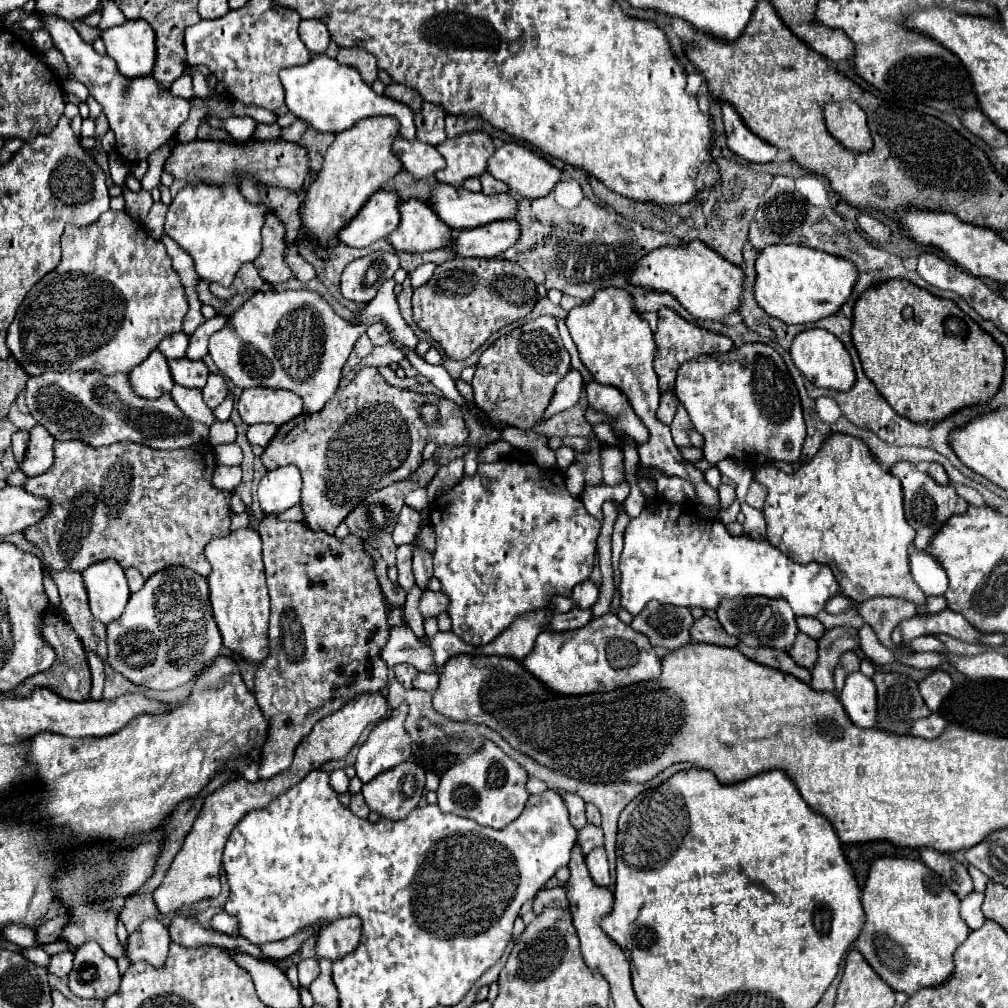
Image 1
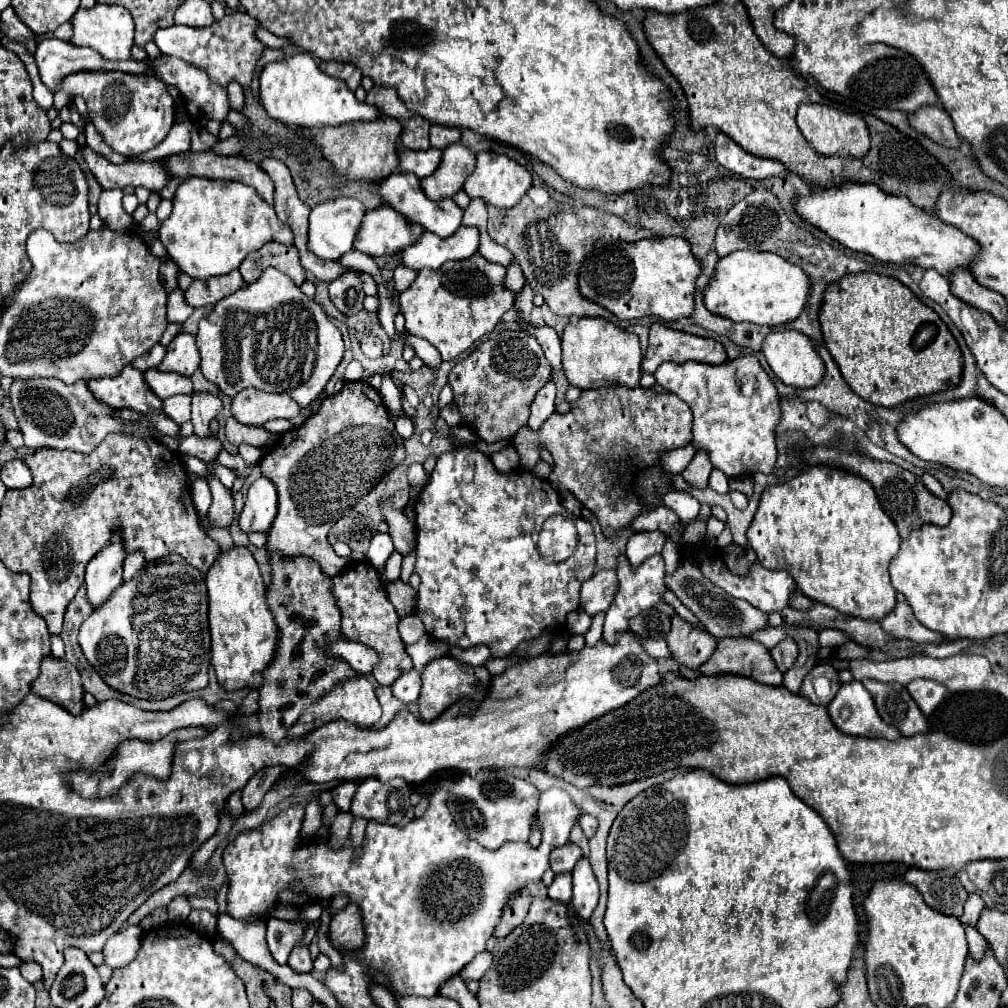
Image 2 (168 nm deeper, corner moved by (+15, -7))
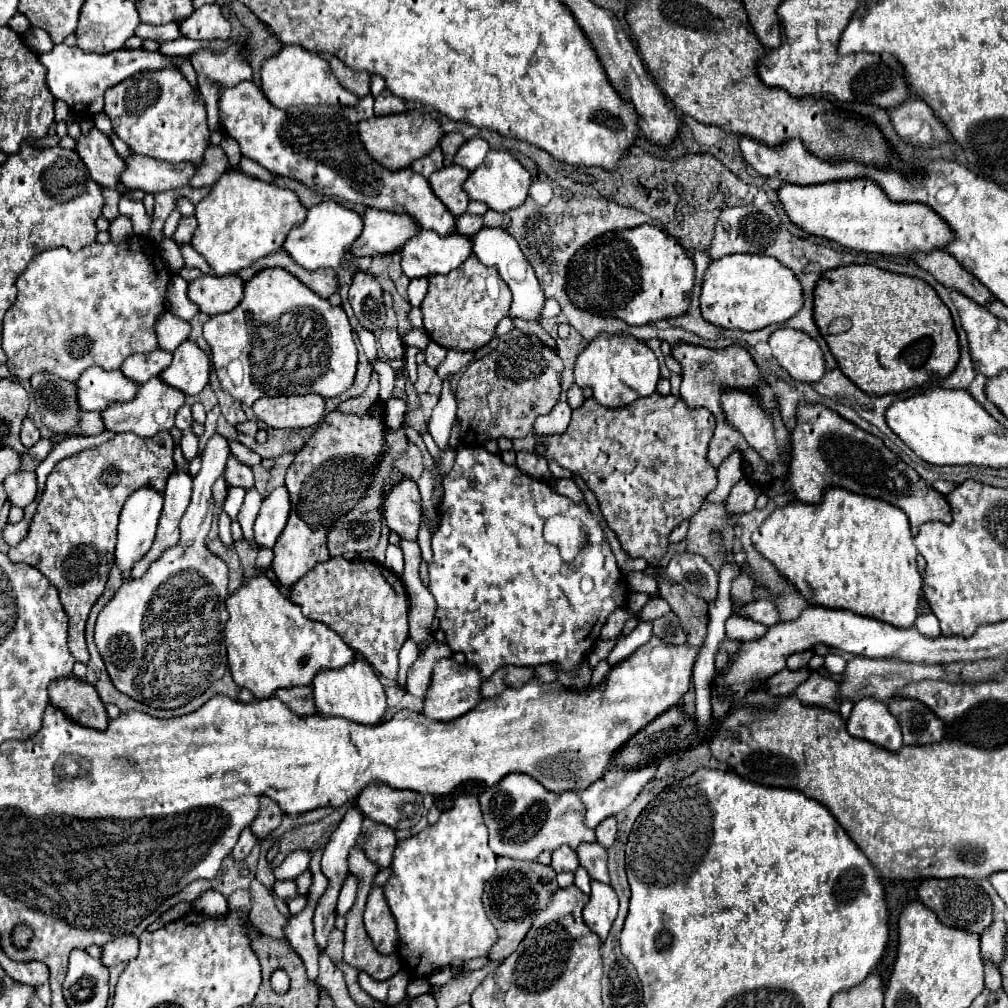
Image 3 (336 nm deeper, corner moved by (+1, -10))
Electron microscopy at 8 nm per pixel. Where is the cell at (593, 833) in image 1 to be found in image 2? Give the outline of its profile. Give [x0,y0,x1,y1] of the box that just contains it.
[549,843,581,875]

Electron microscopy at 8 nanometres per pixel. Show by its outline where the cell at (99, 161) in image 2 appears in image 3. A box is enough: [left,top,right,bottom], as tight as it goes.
[77,128,125,190]

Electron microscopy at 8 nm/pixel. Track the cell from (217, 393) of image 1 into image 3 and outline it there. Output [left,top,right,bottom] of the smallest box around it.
[95,434,229,708]

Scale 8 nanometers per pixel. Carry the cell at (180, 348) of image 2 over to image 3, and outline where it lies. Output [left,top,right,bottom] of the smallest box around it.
[161,340,209,394]

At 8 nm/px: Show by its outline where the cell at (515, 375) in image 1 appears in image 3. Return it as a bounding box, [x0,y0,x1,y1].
[455,336,563,446]

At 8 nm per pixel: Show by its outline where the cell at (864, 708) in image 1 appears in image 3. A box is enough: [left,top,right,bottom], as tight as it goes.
[847,696,903,752]

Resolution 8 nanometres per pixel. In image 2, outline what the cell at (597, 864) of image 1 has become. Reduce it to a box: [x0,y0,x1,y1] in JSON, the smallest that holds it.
[571,859,599,921]

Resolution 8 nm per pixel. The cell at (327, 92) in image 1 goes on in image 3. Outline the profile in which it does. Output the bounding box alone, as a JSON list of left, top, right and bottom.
[261,46,359,110]

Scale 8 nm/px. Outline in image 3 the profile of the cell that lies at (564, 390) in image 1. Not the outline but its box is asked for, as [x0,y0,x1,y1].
[534,400,571,435]

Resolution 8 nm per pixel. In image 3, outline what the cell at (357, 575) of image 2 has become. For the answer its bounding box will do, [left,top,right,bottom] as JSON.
[289,556,409,680]

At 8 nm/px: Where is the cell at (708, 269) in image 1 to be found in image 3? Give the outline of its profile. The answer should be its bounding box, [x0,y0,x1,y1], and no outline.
[567,224,695,326]

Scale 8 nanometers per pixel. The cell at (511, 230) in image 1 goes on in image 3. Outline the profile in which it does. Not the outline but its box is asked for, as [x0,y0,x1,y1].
[401,230,473,278]

